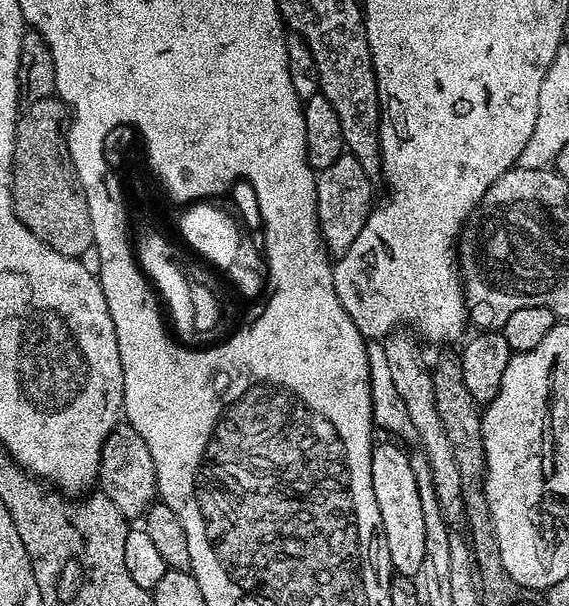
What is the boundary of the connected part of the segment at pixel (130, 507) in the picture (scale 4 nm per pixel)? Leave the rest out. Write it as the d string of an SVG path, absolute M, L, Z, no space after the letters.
M119 422L105 440L101 448L101 467L98 468L97 484L106 498L112 500L116 509L128 521L138 520L145 514L157 498L158 480L155 463L152 460L148 445L140 433L129 422Z

